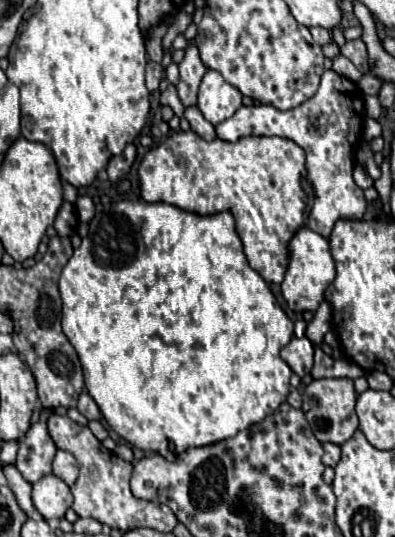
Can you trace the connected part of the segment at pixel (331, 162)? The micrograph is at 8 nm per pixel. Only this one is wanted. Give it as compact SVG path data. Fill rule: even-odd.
M325 70L321 76L319 90L313 98L303 102L299 108L281 112L273 106L241 106L231 118L215 126L217 138L235 142L243 136L281 136L297 142L307 154L307 174L315 192L313 208L307 218L307 226L329 238L337 220L361 220L367 210L363 190L353 182L353 156L361 140L365 120L363 98L355 82L339 76L333 70Z

